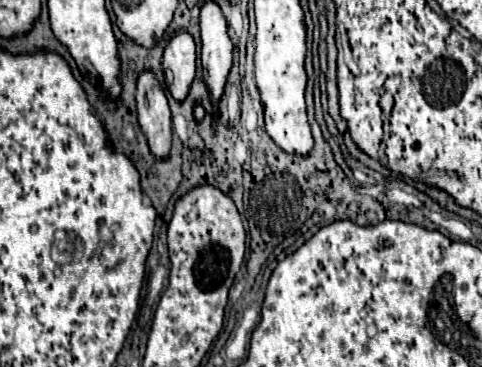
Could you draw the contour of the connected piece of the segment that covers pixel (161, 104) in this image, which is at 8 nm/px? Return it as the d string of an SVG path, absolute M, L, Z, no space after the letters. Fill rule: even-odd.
M142 72L138 76L138 122L142 134L148 140L150 152L158 160L166 160L172 146L172 118L168 100L158 84L158 80L150 72Z

